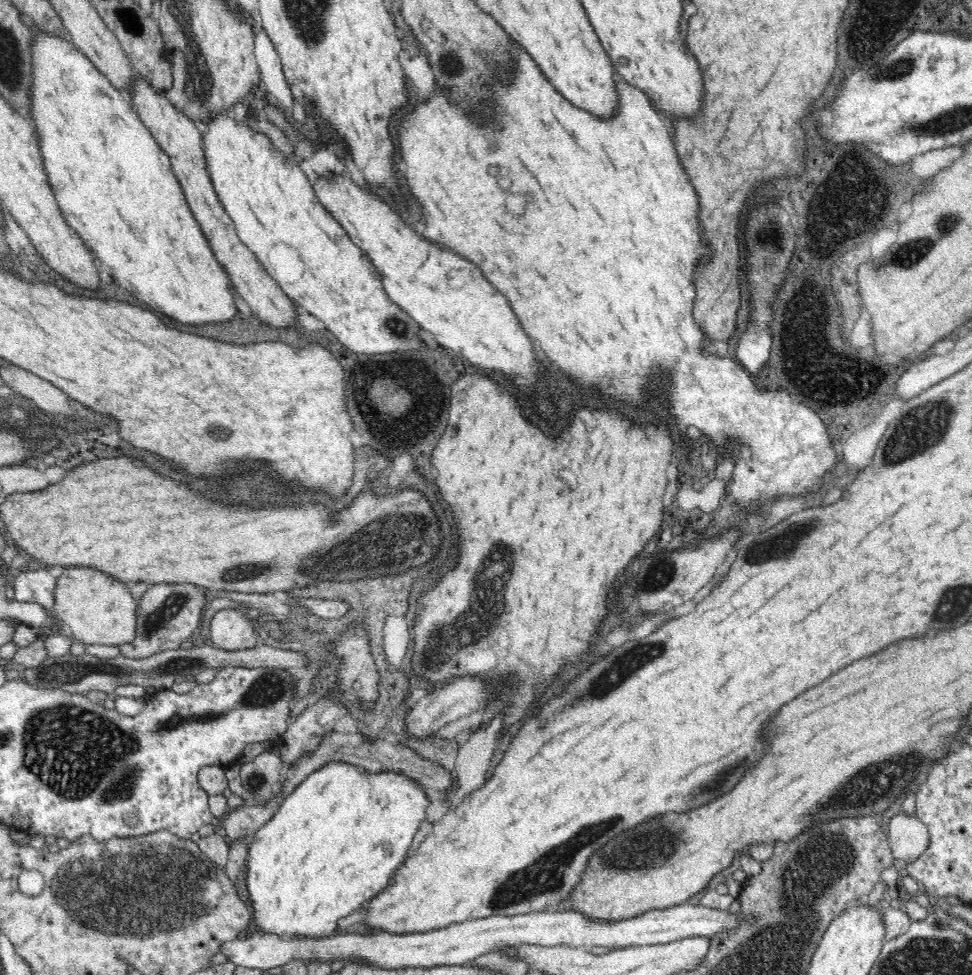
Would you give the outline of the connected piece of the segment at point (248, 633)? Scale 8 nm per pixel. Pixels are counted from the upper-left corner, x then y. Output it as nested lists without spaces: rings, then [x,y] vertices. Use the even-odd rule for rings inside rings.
[[[225,609],[214,614],[210,621],[208,644],[220,651],[253,649],[258,640],[252,625],[252,613]]]

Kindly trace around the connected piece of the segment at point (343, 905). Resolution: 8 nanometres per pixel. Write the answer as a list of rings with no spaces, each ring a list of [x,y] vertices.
[[[331,760],[322,768],[315,770],[286,796],[277,808],[274,817],[252,836],[248,861],[246,861],[248,875],[246,892],[250,893],[249,906],[250,911],[252,911],[253,930],[265,931],[282,937],[304,935],[312,938],[331,937],[340,932],[336,929],[336,922],[340,918],[346,918],[353,911],[360,909],[369,899],[376,897],[389,886],[392,872],[400,866],[400,862],[405,860],[415,836],[418,835],[420,830],[425,830],[427,827],[426,808],[428,806],[431,806],[431,801],[424,788],[420,787],[420,784],[417,784],[412,778],[394,770],[372,773],[364,767],[338,760]]]

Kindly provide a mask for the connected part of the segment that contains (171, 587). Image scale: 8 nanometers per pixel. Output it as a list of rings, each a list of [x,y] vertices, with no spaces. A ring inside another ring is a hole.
[[[153,584],[137,600],[136,638],[119,644],[122,656],[145,659],[166,650],[178,650],[180,644],[192,640],[202,628],[202,616],[207,600],[204,588],[194,584]]]

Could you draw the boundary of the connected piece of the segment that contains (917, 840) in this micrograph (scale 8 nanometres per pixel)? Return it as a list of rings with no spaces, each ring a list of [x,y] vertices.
[[[900,811],[888,824],[888,836],[893,859],[914,862],[929,846],[930,832],[915,816]]]

